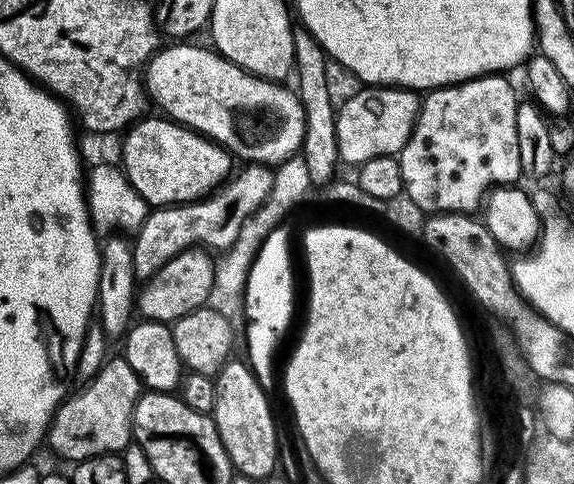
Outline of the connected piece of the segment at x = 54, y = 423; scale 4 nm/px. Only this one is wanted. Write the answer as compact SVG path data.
M116 356L108 357L94 380L82 389L76 398L68 397L55 411L45 435L52 448L61 457L68 458L71 464L84 462L99 454L119 454L127 445L132 445L131 417L141 393L141 383L126 358Z

